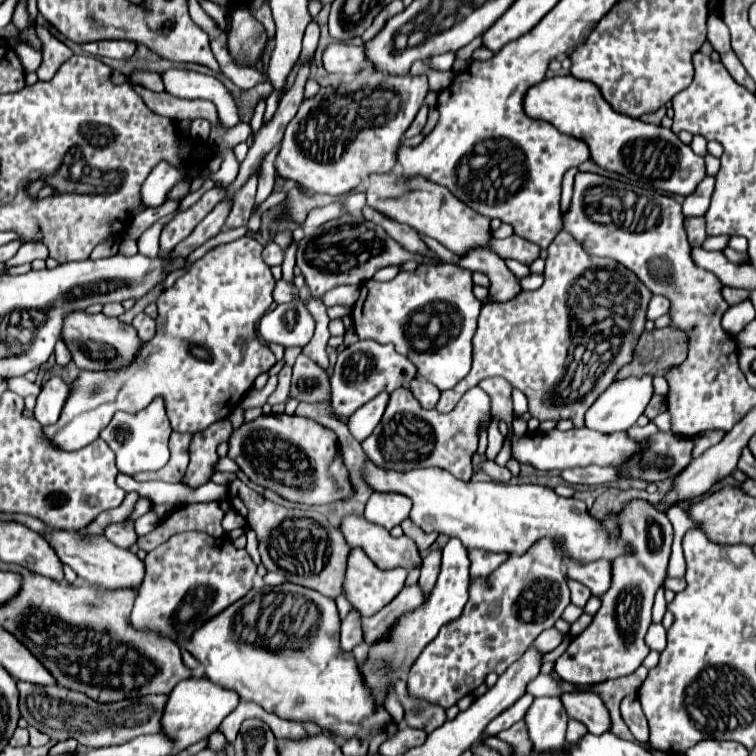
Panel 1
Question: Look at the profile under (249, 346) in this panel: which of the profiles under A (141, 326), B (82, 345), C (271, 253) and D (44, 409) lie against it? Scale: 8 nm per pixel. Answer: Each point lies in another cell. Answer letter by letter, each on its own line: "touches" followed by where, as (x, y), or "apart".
A: touches (154, 332)
B: touches (114, 369)
C: touches (263, 259)
D: touches (62, 410)

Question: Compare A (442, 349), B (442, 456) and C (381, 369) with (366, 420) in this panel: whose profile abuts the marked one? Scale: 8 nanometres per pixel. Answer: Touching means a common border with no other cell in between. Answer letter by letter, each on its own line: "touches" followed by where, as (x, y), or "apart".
A: apart
B: touches (380, 419)
C: touches (369, 400)

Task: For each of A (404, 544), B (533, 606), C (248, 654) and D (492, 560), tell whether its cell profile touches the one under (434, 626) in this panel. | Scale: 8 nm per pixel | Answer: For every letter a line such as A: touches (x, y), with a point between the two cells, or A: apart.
A: apart
B: touches (439, 630)
C: touches (367, 685)
D: touches (470, 566)

